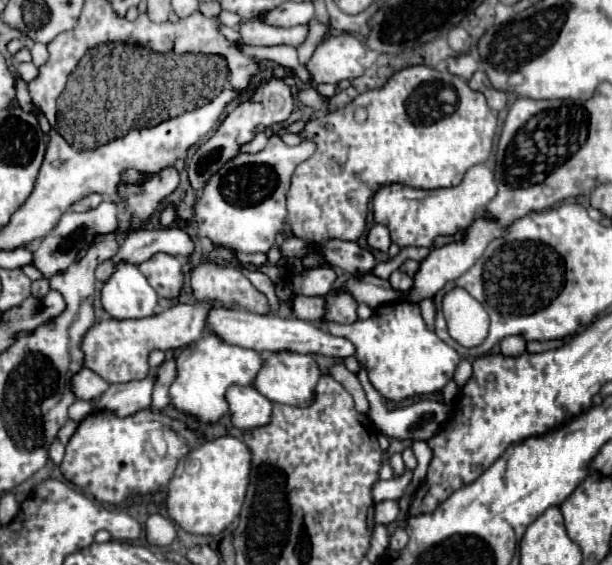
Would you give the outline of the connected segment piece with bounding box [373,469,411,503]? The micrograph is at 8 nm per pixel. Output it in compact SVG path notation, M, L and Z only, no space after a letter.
M405 469L403 475L397 475L391 481L379 481L373 487L373 499L375 499L375 503L385 501L385 499L399 501L405 495L405 489L407 489L409 481L411 481L411 471L409 469Z

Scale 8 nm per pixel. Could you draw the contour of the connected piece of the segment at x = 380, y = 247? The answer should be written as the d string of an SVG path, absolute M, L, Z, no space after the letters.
M373 225L367 233L367 245L371 249L377 249L377 251L387 251L391 245L389 229L385 225Z

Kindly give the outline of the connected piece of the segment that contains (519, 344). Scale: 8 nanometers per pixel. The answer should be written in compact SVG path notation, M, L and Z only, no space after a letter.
M519 335L505 337L501 341L501 353L503 355L521 355L521 353L525 353L525 345L527 345L527 341Z

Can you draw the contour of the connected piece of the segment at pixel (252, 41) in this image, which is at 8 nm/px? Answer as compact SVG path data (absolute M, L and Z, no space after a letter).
M263 19L241 23L239 33L247 45L291 45L299 47L309 33L309 25L297 25L289 29L267 25Z

